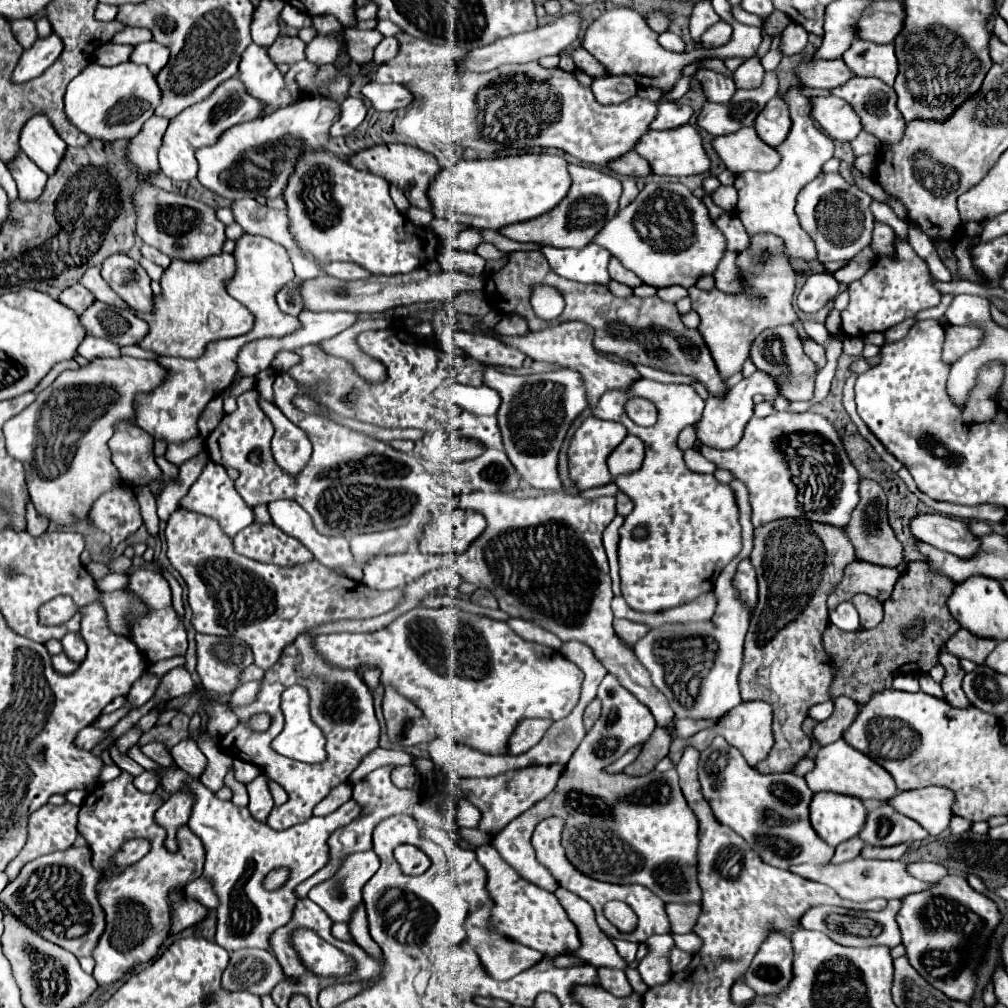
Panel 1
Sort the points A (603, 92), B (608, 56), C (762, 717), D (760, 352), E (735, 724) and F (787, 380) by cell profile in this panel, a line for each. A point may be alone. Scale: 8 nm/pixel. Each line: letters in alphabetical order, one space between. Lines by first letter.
A
B
C E
D F

